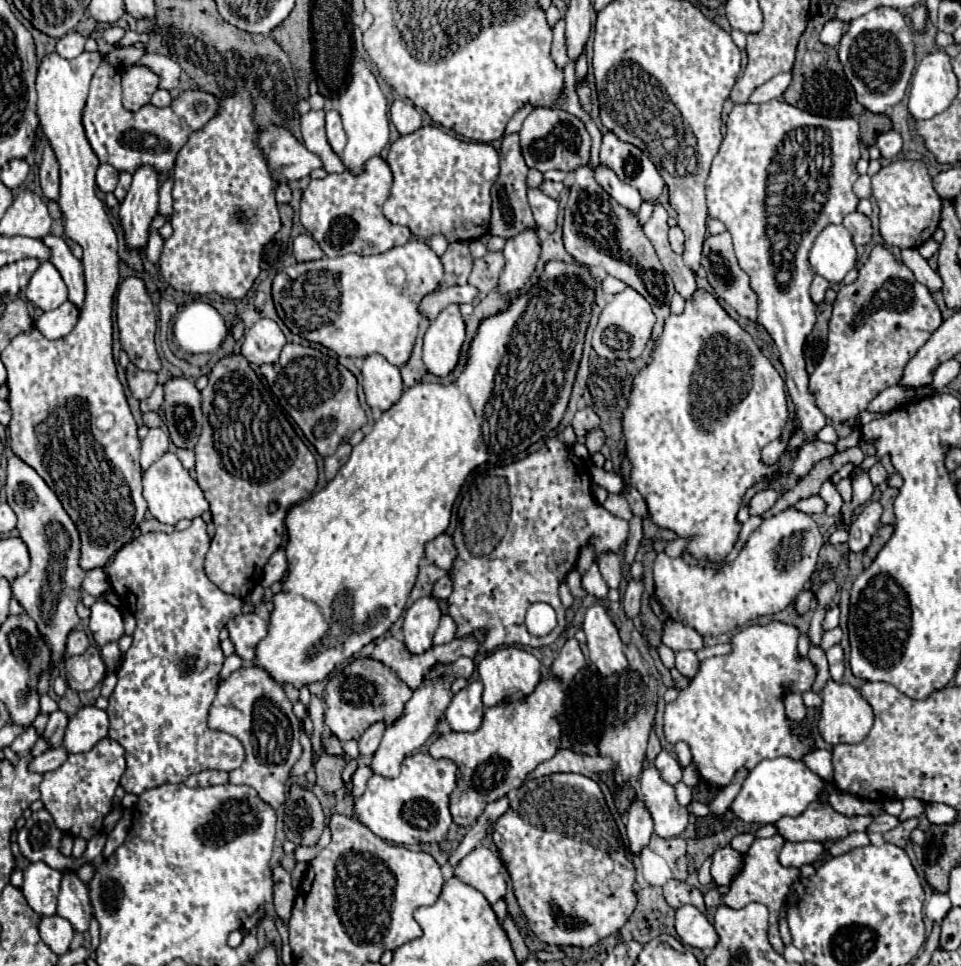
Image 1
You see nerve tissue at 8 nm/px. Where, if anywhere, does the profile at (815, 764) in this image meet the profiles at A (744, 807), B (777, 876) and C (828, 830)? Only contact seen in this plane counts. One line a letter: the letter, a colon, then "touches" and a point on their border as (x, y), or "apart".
A: touches (813, 771)
B: apart
C: apart

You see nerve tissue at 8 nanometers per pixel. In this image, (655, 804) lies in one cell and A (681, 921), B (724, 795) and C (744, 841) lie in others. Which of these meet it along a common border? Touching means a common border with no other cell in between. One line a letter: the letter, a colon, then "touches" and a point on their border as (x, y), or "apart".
A: apart
B: apart
C: apart

